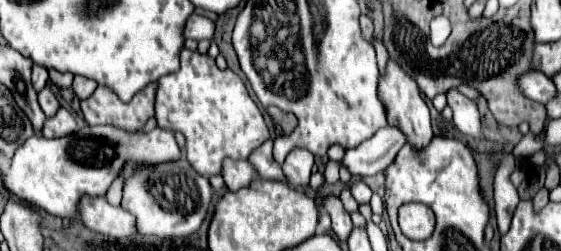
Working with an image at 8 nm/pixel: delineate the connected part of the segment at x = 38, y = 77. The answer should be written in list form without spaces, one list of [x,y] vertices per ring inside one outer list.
[[[34,64],[32,66],[32,84],[34,84],[34,88],[42,90],[46,86],[46,80],[48,80],[48,70],[44,66]]]

